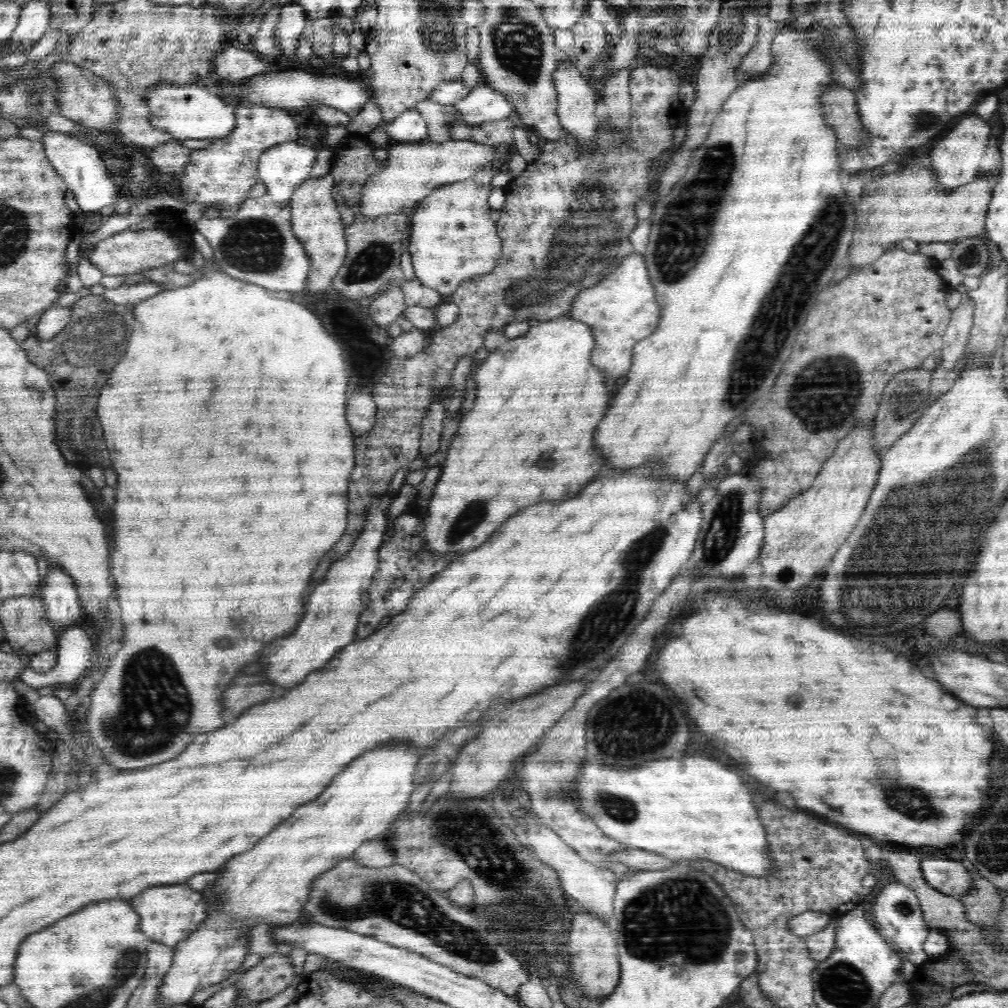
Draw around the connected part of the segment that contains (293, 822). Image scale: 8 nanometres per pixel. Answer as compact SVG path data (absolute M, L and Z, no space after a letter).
M398 744L398 746L384 746L384 748L378 748L378 750L372 750L372 752L362 754L358 760L354 760L354 764L348 766L348 770L342 772L342 776L340 776L334 784L330 784L330 788L324 790L324 794L322 794L320 798L316 798L316 802L308 802L308 804L300 806L300 808L298 808L298 810L296 810L288 820L284 820L280 826L276 826L268 836L261 838L260 842L255 844L250 850L240 853L238 856L234 856L234 858L230 858L230 860L226 862L226 866L222 868L223 871L220 873L220 876L217 876L217 879L213 882L213 885L210 885L206 890L204 890L204 892L202 892L207 904L207 917L205 918L205 921L201 922L200 926L192 932L192 934L189 934L184 940L178 942L174 948L175 951L172 964L170 965L166 976L164 976L162 984L158 987L157 996L160 997L158 998L160 1007L165 1006L165 1004L170 1007L179 1006L179 1004L190 1004L191 999L198 990L202 990L202 988L206 988L206 986L212 986L212 984L220 984L220 982L224 982L228 976L232 976L232 974L242 966L244 958L249 955L248 938L250 938L250 935L249 933L246 933L246 930L250 930L250 926L251 928L254 928L254 926L260 924L260 922L267 922L271 927L284 927L291 924L300 924L303 920L302 908L304 908L304 904L306 904L306 900L308 900L308 896L310 896L310 882L312 882L314 878L317 878L318 874L322 874L322 872L334 868L340 860L353 856L354 850L356 850L362 842L384 835L388 831L388 826L398 818L398 814L407 808L410 794L412 794L416 789L414 784L416 762L420 760L423 751L425 750L420 749L420 754L418 754L416 748L410 748L410 746L406 746L405 744L404 746Z

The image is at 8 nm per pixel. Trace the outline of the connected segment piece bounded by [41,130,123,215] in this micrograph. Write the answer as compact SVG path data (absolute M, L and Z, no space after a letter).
M47 130L41 142L44 145L47 159L58 174L65 179L65 184L69 187L69 194L74 194L82 211L88 213L100 212L102 215L118 202L118 196L123 192L122 188L110 176L108 167L100 159L100 151L94 145L80 141L78 137L74 137L70 133L54 130Z

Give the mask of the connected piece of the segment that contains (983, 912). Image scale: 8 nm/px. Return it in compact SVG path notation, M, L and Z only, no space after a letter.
M972 874L972 888L957 897L966 907L966 919L974 925L991 927L1002 908L1002 891L980 874Z

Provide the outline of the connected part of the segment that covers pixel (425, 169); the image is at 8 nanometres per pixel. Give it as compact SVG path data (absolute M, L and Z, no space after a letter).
M448 139L443 143L391 143L387 147L385 167L364 184L359 192L360 214L368 218L412 212L421 200L432 191L446 184L462 182L478 172L480 167L491 165L496 160L496 146L478 144L471 140Z

